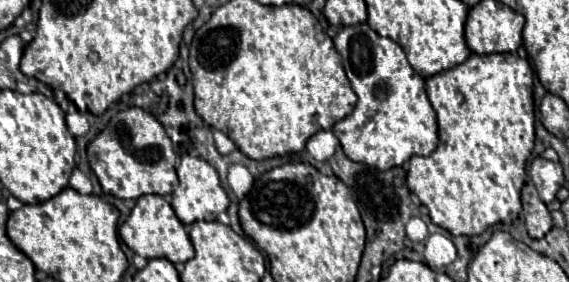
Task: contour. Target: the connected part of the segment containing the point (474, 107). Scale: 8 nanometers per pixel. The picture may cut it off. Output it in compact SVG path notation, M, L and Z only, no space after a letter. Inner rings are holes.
M470 54L470 58L462 64L458 64L456 68L450 68L446 72L440 72L436 76L430 76L426 80L426 94L430 98L432 108L438 114L438 134L440 134L440 142L438 148L430 154L430 156L412 156L408 162L408 176L406 176L406 184L408 188L420 198L420 202L428 208L430 218L434 224L438 224L440 228L448 230L452 236L478 236L484 234L490 226L494 224L510 224L512 220L518 218L522 204L520 204L520 188L526 184L526 160L534 148L535 128L534 128L534 111L535 103L532 98L532 80L534 80L534 72L528 64L528 60L520 58L518 54Z

